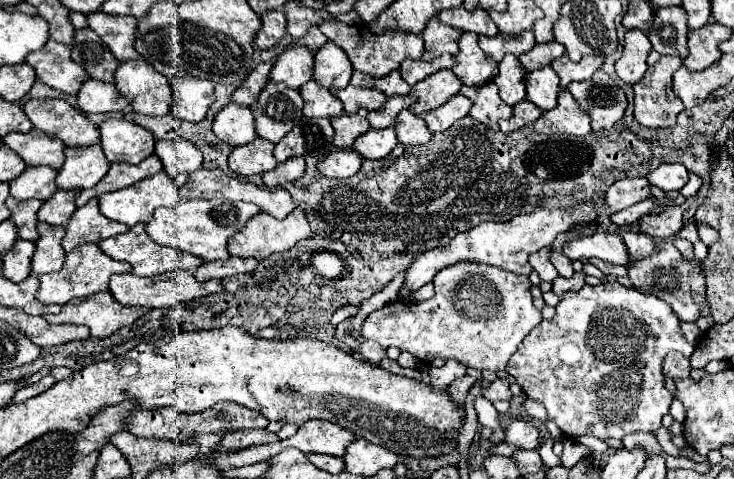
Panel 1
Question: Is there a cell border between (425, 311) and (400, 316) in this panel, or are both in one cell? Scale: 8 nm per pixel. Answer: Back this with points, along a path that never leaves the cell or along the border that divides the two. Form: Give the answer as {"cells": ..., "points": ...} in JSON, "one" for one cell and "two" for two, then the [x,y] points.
{"cells":"one","points":[[415,325]]}

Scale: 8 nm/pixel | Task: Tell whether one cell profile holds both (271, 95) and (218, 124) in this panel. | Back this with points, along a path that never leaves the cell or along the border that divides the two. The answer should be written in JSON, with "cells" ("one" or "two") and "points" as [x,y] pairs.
{"cells":"two","points":[[250,108],[250,110],[253,112],[255,131],[258,136]]}

